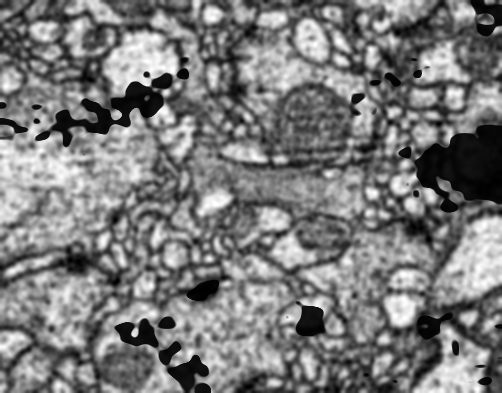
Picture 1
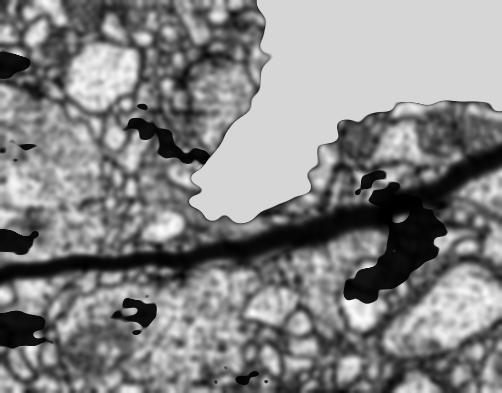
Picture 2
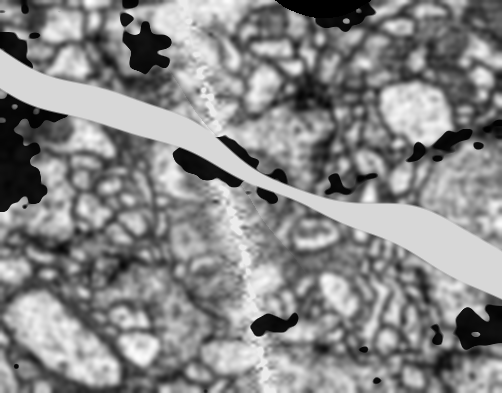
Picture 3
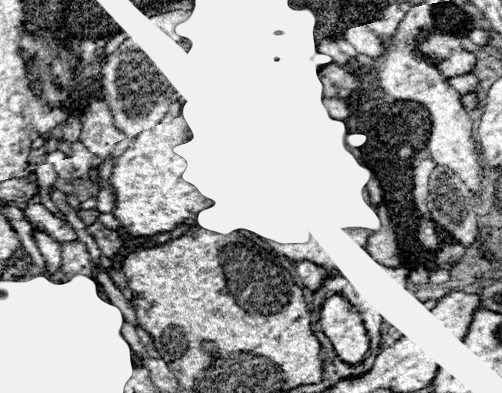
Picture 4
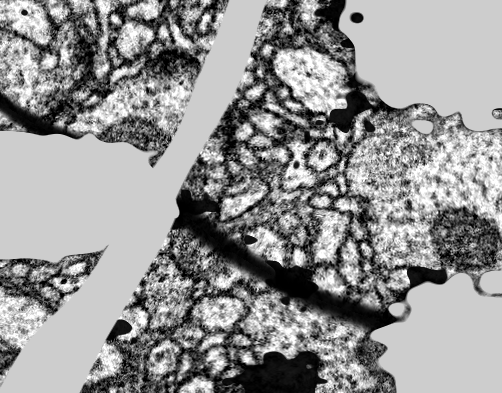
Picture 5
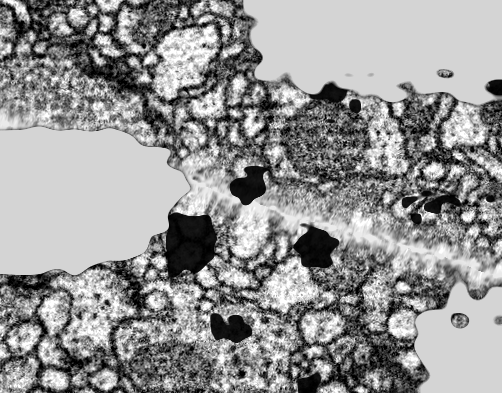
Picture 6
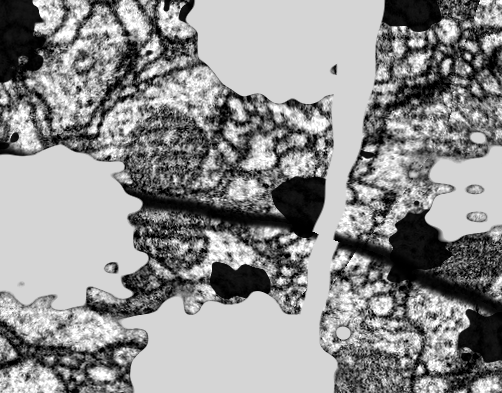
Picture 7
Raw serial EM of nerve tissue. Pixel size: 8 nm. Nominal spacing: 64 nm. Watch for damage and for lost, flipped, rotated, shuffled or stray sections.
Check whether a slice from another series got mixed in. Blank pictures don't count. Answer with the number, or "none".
4

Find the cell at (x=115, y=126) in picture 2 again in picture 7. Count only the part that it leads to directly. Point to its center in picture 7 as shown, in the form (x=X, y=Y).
(x=300, y=165)

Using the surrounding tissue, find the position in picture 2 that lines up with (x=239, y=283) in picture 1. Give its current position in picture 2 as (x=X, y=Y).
(x=207, y=273)

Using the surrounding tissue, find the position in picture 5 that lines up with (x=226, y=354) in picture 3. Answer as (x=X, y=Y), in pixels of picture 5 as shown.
(x=215, y=312)

